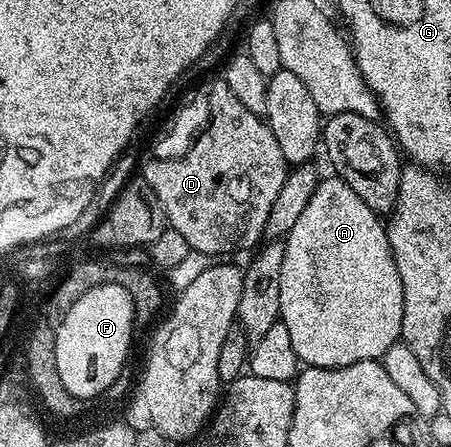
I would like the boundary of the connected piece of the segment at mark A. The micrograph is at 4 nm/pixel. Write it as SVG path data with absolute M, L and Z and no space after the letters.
M330 177L322 178L317 184L315 193L311 193L311 201L307 201L303 213L299 213L299 221L295 221L295 229L291 229L283 239L285 252L283 253L283 277L279 285L279 309L281 317L279 322L287 325L287 333L293 342L298 360L305 367L342 367L343 365L355 365L355 361L367 361L368 359L380 360L381 356L391 349L401 339L401 326L403 325L403 281L399 281L399 269L393 260L393 250L389 244L389 233L382 216L376 215L355 194L355 189L347 185L341 179Z

